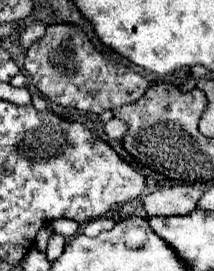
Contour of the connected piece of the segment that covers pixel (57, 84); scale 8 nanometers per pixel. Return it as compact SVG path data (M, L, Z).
M70 24L48 26L44 38L40 38L26 50L24 68L30 74L36 90L50 102L92 114L100 114L104 110L114 110L118 106L136 102L153 83L144 75L130 70L128 66L122 66L102 56L90 44L86 34Z

